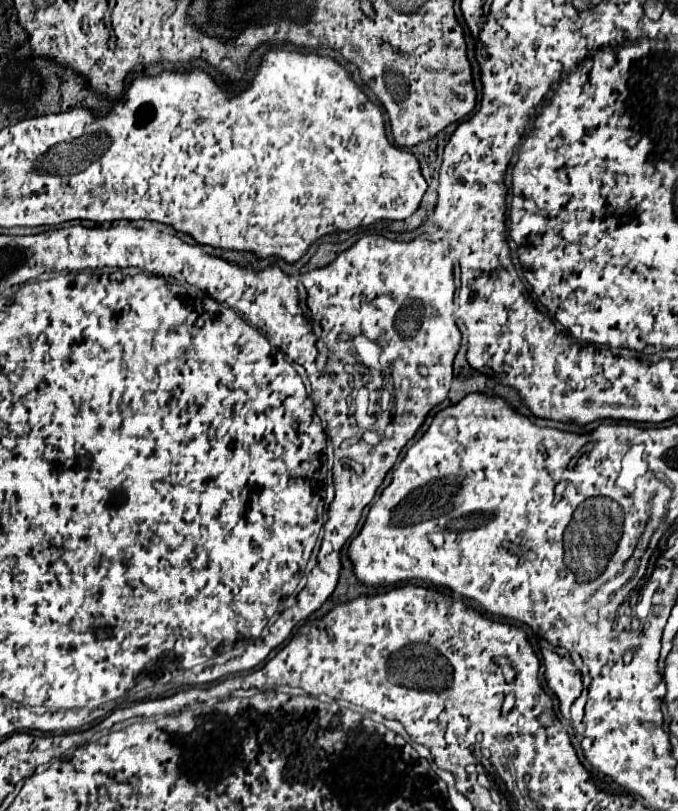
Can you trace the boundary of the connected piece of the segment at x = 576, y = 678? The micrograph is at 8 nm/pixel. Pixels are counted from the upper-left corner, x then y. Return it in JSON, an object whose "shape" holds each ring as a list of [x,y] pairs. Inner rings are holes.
{"shape":[[[543,651],[541,655],[545,663],[545,681],[557,695],[562,715],[568,719],[573,701],[581,695],[581,675],[567,651]]]}

